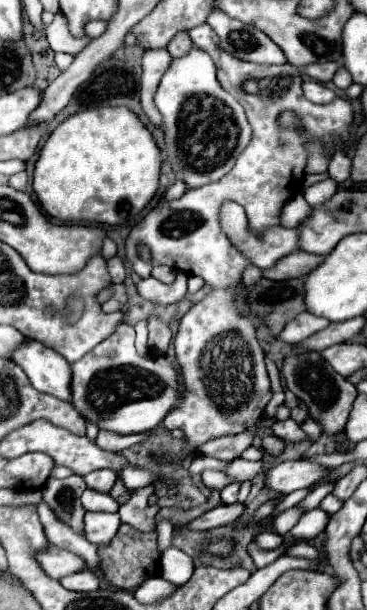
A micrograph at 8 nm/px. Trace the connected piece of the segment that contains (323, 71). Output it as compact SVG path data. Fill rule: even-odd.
M323 62L323 64L313 64L313 66L305 66L303 74L309 76L311 80L317 82L329 82L337 70L337 62Z

